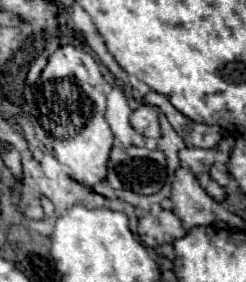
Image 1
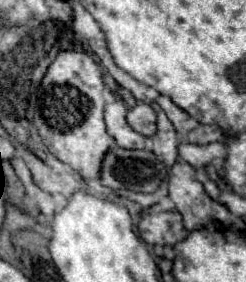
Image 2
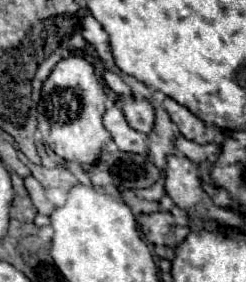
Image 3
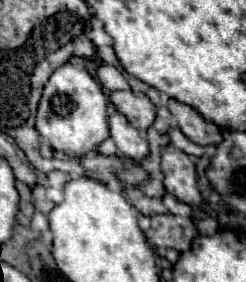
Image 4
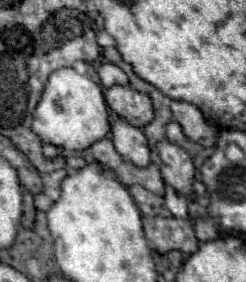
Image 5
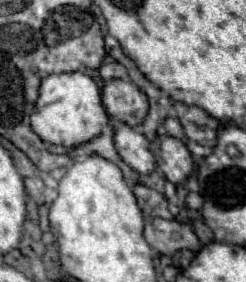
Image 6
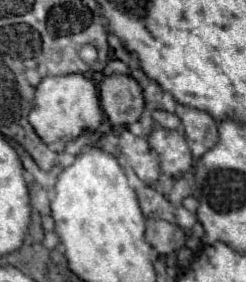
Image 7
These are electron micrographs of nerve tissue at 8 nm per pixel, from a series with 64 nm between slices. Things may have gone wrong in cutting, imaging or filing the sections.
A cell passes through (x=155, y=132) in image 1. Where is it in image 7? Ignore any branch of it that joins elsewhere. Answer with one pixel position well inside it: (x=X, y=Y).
(x=121, y=98)

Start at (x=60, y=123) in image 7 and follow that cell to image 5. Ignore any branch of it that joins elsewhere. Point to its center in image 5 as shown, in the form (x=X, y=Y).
(x=72, y=113)

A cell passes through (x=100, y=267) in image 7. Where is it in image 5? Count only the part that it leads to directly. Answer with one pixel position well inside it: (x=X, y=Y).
(x=99, y=235)

